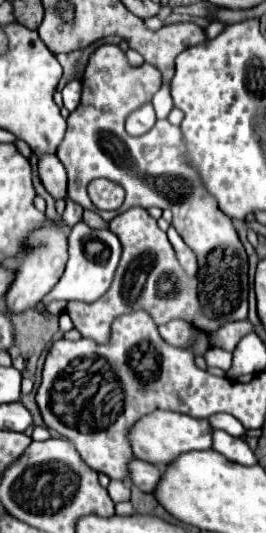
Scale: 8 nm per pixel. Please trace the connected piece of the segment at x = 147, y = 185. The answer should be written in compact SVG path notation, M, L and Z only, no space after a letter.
M101 44L89 56L81 84L81 102L67 118L67 134L57 150L59 158L43 156L39 160L39 176L45 190L55 200L67 196L87 210L93 208L93 200L99 208L95 212L105 222L133 206L169 208L173 212L175 230L199 258L199 302L205 316L219 318L223 322L247 320L249 286L245 248L231 224L231 218L219 210L215 196L207 192L199 172L189 164L181 128L171 126L169 122L159 122L143 136L129 136L125 132L125 118L143 106L143 94L155 94L161 88L161 72L147 62L143 66L131 66L117 44Z

